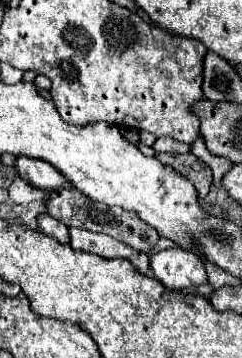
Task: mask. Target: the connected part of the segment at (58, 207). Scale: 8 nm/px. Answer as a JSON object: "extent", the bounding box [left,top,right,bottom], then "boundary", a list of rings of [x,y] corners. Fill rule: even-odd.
{"extent":[45,189,157,253],"boundary":[[[53,189],[47,193],[47,201],[45,201],[47,213],[55,219],[59,219],[61,223],[65,223],[67,227],[81,227],[87,231],[95,231],[95,233],[105,233],[125,245],[131,245],[137,251],[147,253],[157,241],[157,231],[149,225],[145,225],[135,213],[125,213],[123,209],[109,209],[107,205],[101,205],[97,201],[91,201],[89,197],[85,197],[81,191],[77,189]]]}

